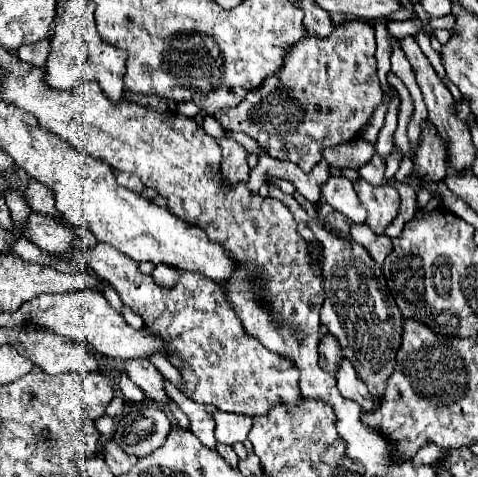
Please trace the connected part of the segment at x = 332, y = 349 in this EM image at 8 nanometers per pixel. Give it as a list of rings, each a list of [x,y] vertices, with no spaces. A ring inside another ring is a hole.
[[[322,333],[322,339],[318,343],[318,353],[320,353],[320,365],[334,375],[336,373],[336,363],[340,363],[340,359],[342,359],[338,339],[330,333]]]

